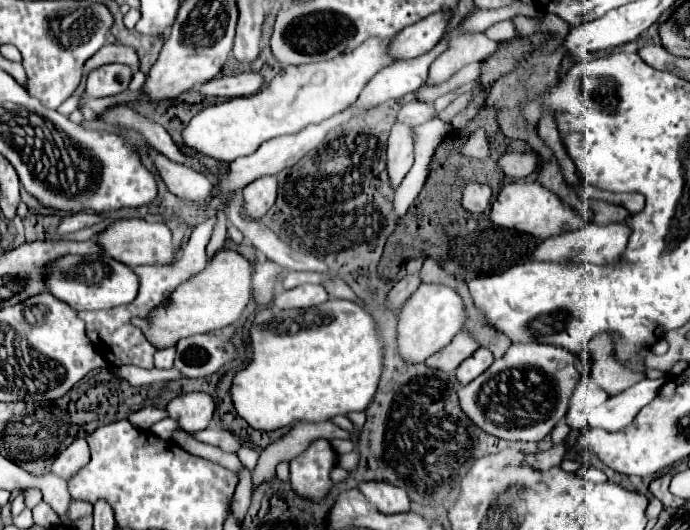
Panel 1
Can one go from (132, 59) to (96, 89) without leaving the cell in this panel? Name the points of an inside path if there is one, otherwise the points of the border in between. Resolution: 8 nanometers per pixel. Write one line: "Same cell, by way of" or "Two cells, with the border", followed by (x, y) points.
Two cells, with the border (85, 76), (97, 70), (100, 66), (113, 63), (131, 66), (134, 71)

